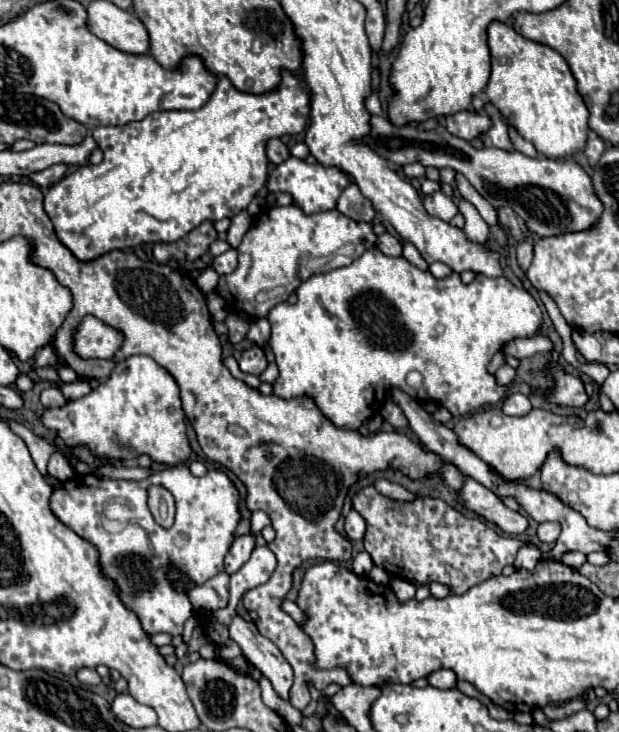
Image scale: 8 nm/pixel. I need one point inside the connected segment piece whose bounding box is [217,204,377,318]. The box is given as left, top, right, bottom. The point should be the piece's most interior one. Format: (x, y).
(284, 246)

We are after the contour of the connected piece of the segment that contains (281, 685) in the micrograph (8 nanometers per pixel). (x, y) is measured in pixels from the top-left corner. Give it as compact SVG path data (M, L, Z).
M239 616L231 620L229 636L239 644L249 664L261 670L261 674L273 684L273 690L283 700L289 700L289 690L293 686L293 670L279 652L279 648L271 640L261 636L253 622L245 622Z

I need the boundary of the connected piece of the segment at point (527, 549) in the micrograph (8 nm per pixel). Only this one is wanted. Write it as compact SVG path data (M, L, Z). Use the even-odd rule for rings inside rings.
M523 546L519 552L517 552L517 558L515 558L515 568L527 568L527 570L533 570L535 564L541 560L541 552L537 548L531 548L531 546Z

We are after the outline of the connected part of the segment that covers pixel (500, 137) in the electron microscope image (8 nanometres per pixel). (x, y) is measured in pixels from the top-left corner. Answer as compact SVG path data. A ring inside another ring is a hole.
M491 102L485 106L485 112L491 116L491 120L495 120L495 128L491 128L491 132L487 134L489 144L495 146L495 148L501 148L505 152L515 152L515 148L511 144L511 138L507 134L507 124L505 124L503 116L497 112L497 108Z

